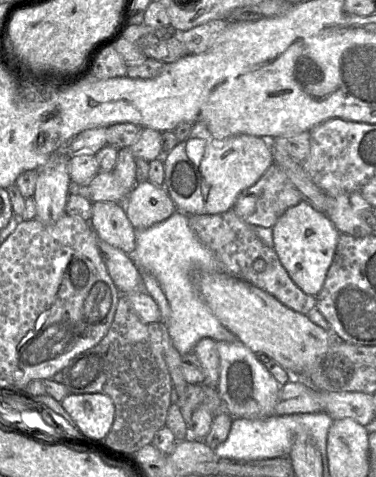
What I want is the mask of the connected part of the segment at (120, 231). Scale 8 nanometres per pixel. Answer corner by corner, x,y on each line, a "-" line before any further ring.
97,201
92,204
91,227
108,244
131,255
136,246
136,230
129,221
123,203

